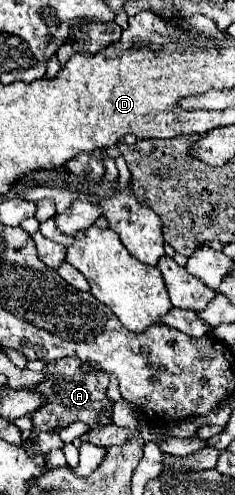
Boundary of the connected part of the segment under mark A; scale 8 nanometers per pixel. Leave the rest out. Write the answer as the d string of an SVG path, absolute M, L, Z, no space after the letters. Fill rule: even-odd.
M63 357L59 361L53 361L53 363L45 365L45 369L43 369L45 381L41 381L39 385L33 387L35 393L39 393L39 395L45 397L45 403L35 413L29 415L35 429L53 433L57 427L67 427L67 425L71 425L75 421L81 421L81 423L85 423L89 427L89 443L93 443L93 445L101 445L101 447L125 445L127 441L131 441L131 437L139 437L145 443L151 441L155 444L160 444L162 442L161 436L155 434L155 431L152 431L151 427L149 429L148 425L143 423L143 421L140 421L140 427L137 431L125 429L125 427L117 427L113 423L99 425L101 415L107 413L111 417L113 405L115 405L107 397L109 375L101 373L101 371L89 371L89 373L85 373L81 369L81 365L83 363L79 361L79 357Z

